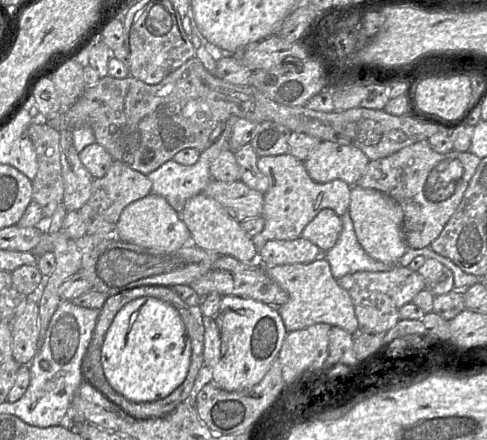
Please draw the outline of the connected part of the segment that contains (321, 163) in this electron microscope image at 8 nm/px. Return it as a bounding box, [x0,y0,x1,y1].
[304,141,369,186]

